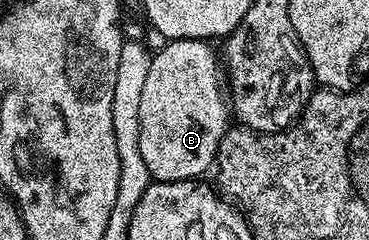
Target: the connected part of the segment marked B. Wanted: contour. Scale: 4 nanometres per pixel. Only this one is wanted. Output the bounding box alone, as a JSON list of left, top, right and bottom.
[139,38,231,182]

